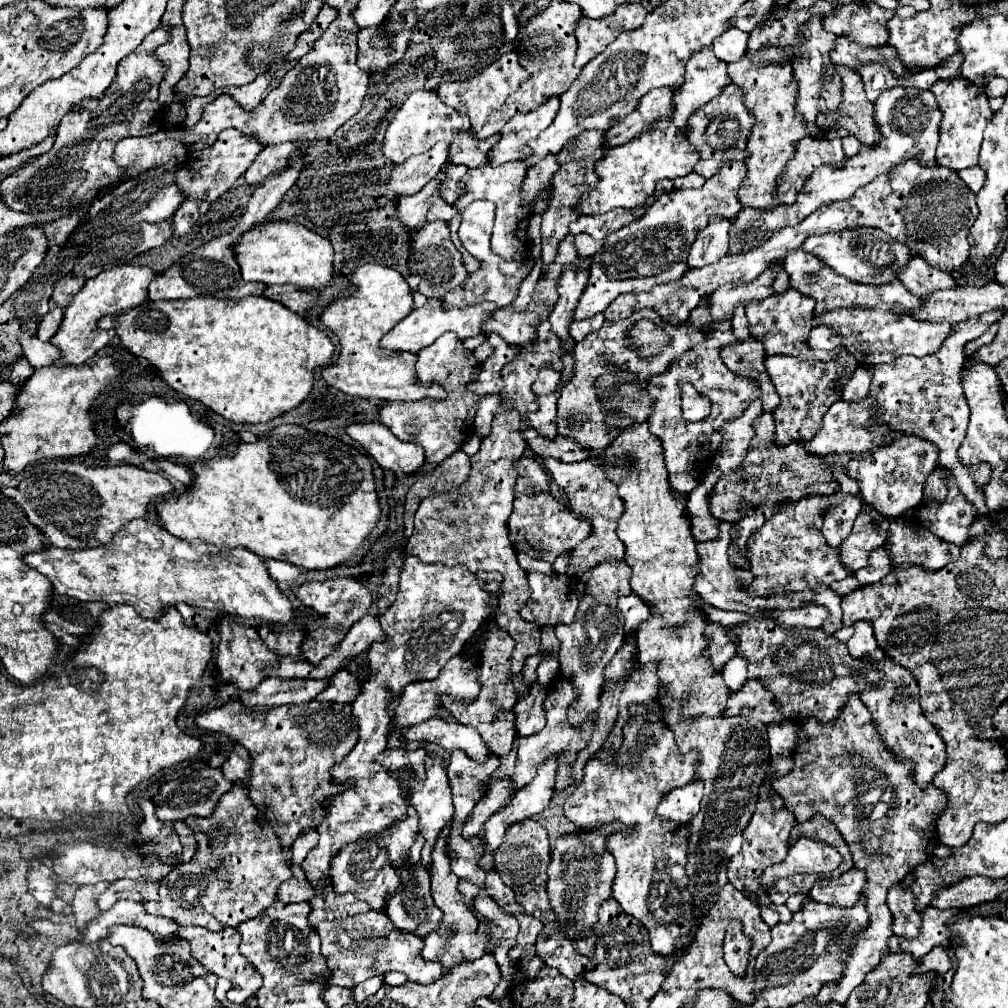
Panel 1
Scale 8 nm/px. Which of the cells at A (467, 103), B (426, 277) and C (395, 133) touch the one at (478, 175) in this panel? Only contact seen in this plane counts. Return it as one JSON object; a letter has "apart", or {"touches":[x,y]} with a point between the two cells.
{"A":"apart","B":{"touches":[456,248]},"C":"apart"}

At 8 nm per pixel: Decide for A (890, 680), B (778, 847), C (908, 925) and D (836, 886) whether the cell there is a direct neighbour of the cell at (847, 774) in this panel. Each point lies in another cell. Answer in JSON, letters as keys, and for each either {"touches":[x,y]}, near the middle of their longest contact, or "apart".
{"A":{"touches":[888,750]},"B":{"touches":[791,812]},"C":{"touches":[889,908]},"D":{"touches":[865,876]}}

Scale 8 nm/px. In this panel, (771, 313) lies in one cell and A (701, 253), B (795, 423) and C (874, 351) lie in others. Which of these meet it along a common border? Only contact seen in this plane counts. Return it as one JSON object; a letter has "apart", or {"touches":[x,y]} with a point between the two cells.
{"A":"apart","B":{"touches":[811,348]},"C":{"touches":[807,296]}}

